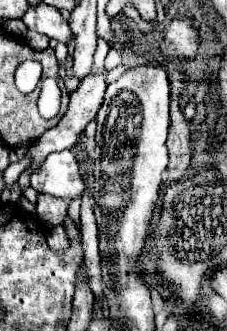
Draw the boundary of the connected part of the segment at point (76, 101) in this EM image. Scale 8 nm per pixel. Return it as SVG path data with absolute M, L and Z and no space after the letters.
M105 70L101 72L101 74L87 74L87 78L79 84L79 88L75 90L75 92L71 92L71 102L69 102L69 108L67 108L67 114L59 120L59 124L53 128L53 130L47 130L37 142L35 142L35 146L29 146L29 154L33 156L33 160L35 160L35 164L29 168L29 172L35 172L39 166L41 166L41 162L43 162L43 158L47 156L47 154L51 154L51 152L59 152L59 150L65 150L65 148L73 148L75 144L77 144L77 140L79 140L79 134L85 130L85 126L97 116L97 112L99 112L99 106L101 106L101 102L103 102L103 94L105 94L105 88L107 88L107 84L105 84Z

